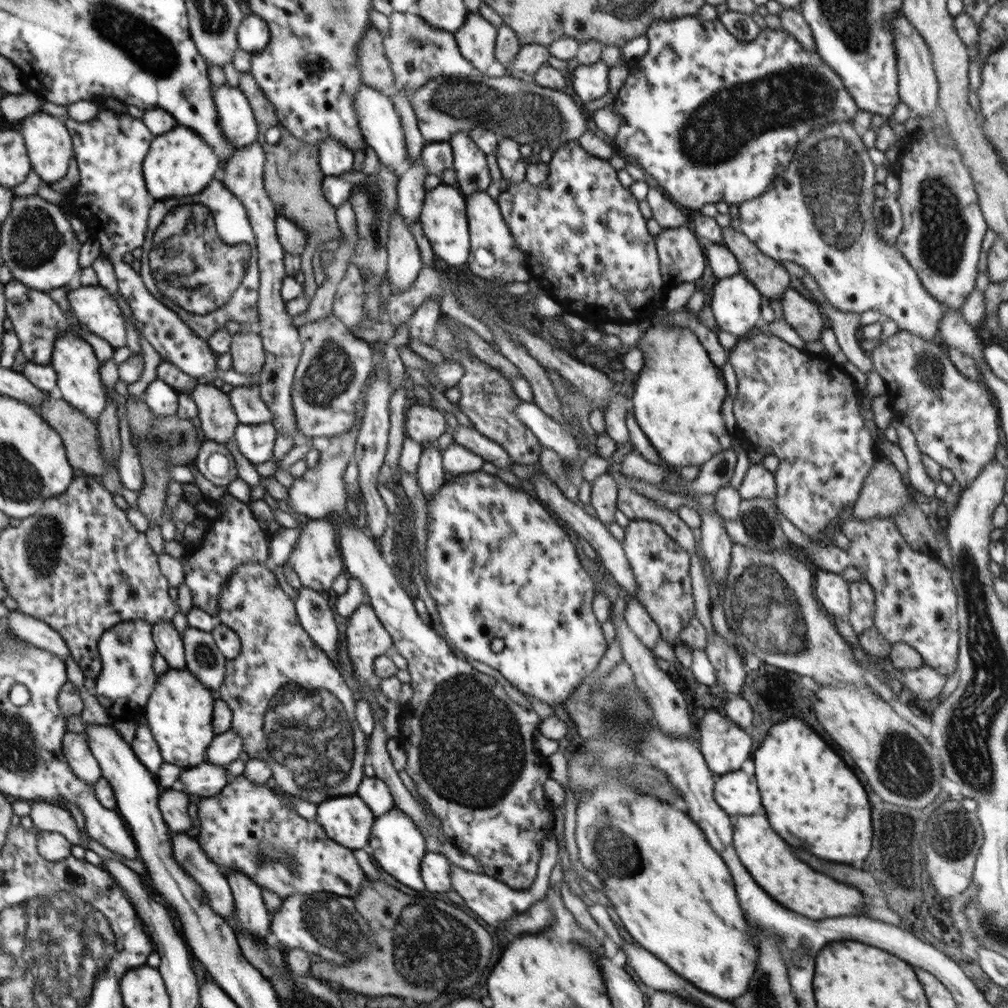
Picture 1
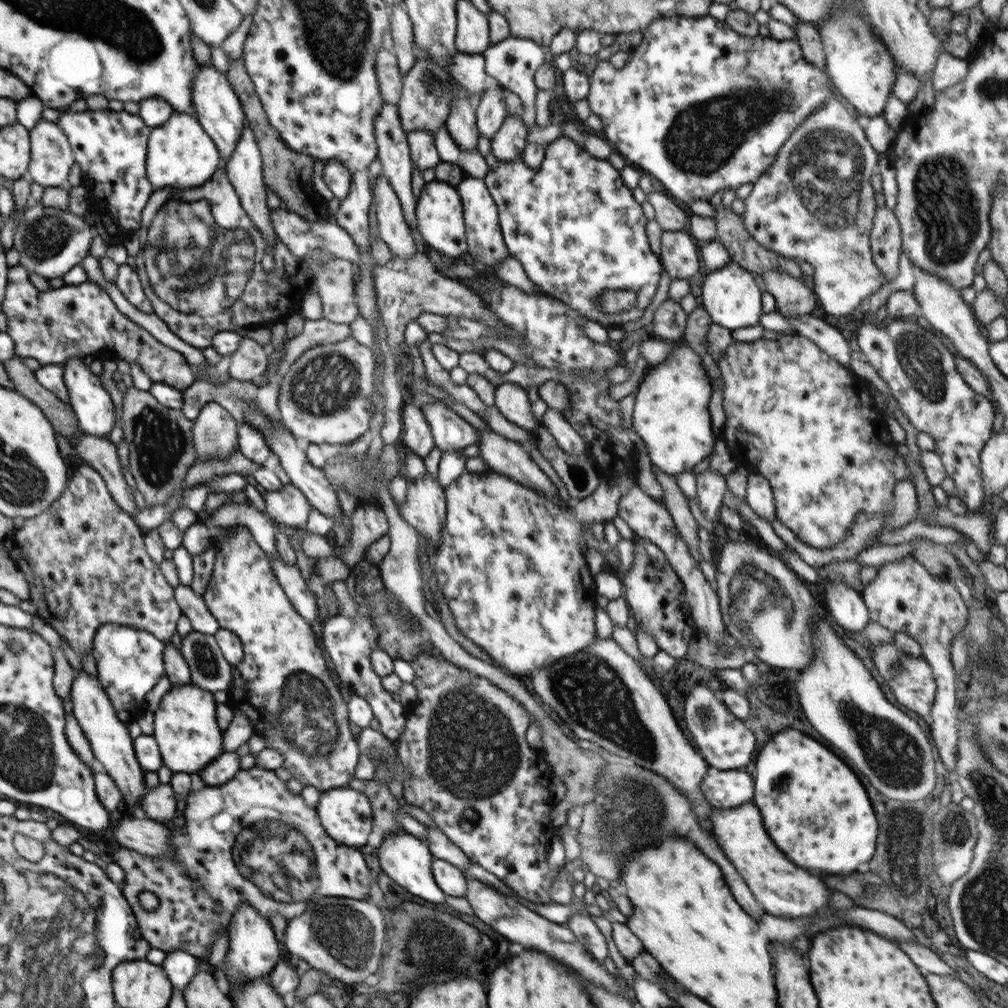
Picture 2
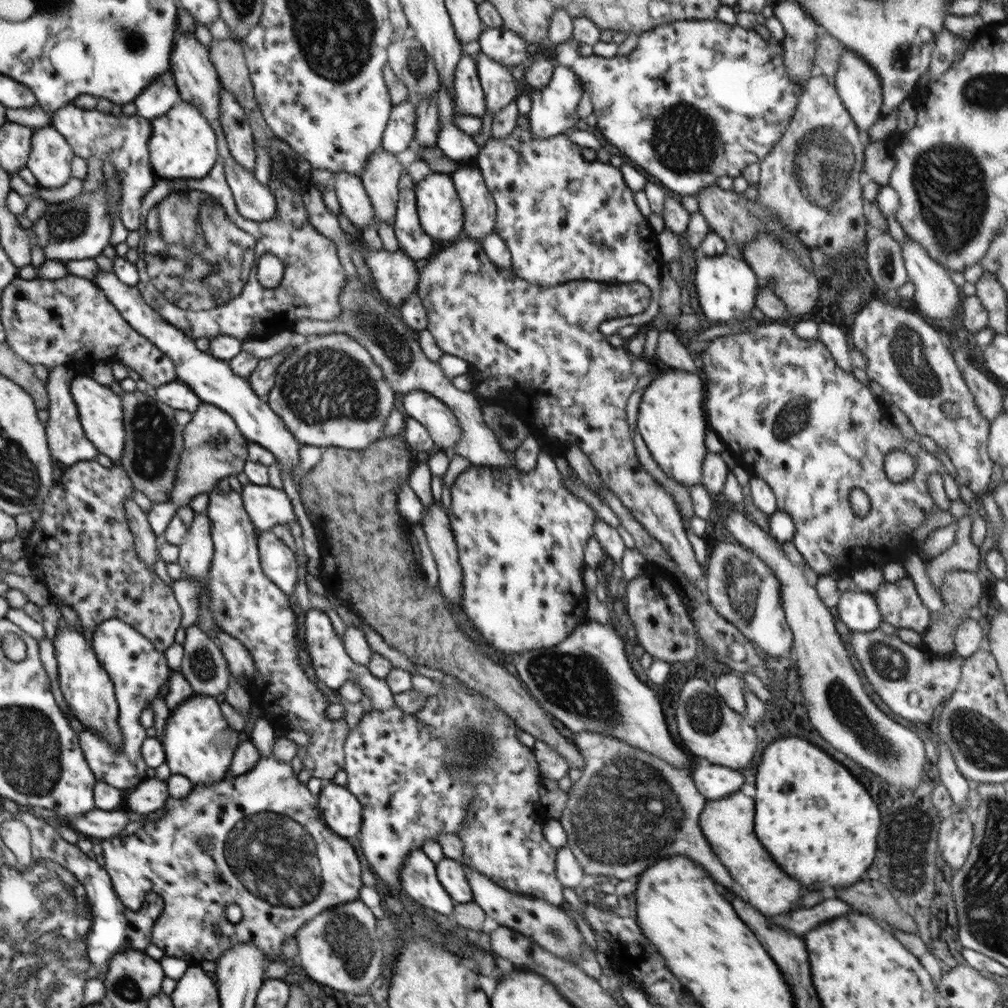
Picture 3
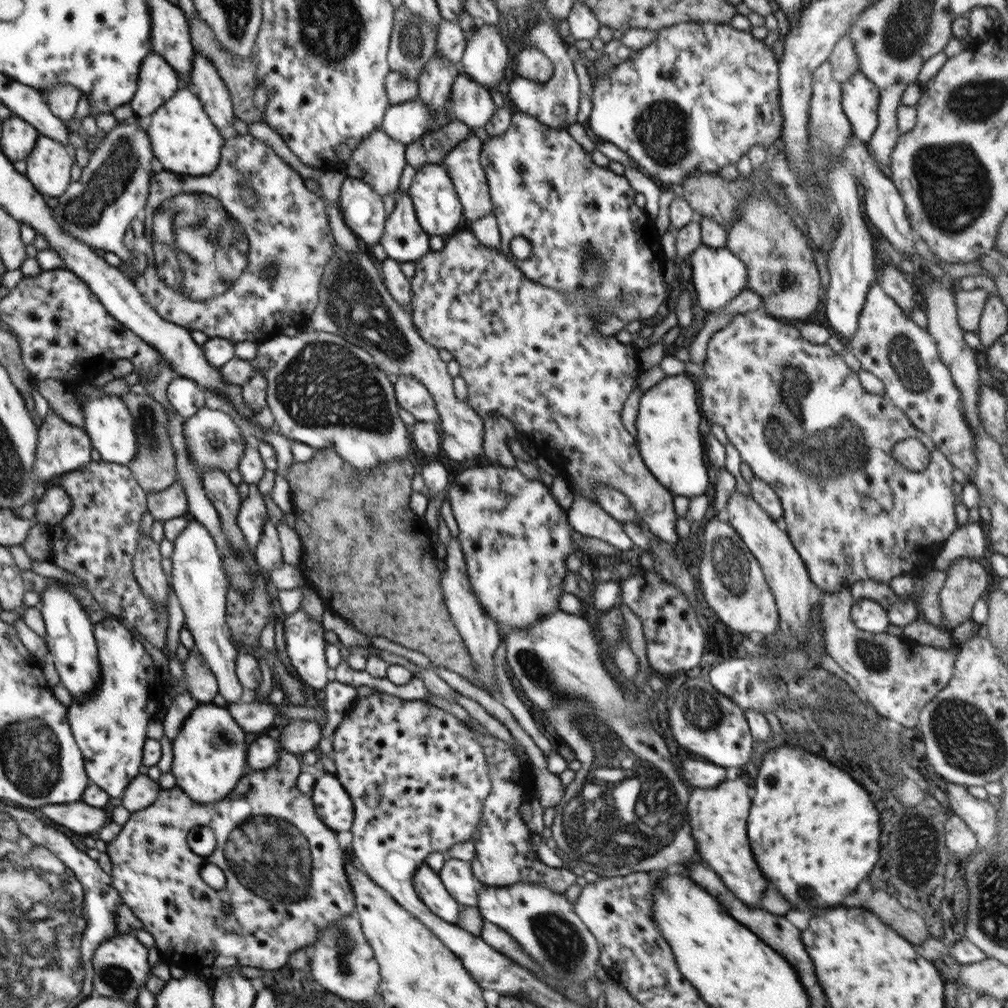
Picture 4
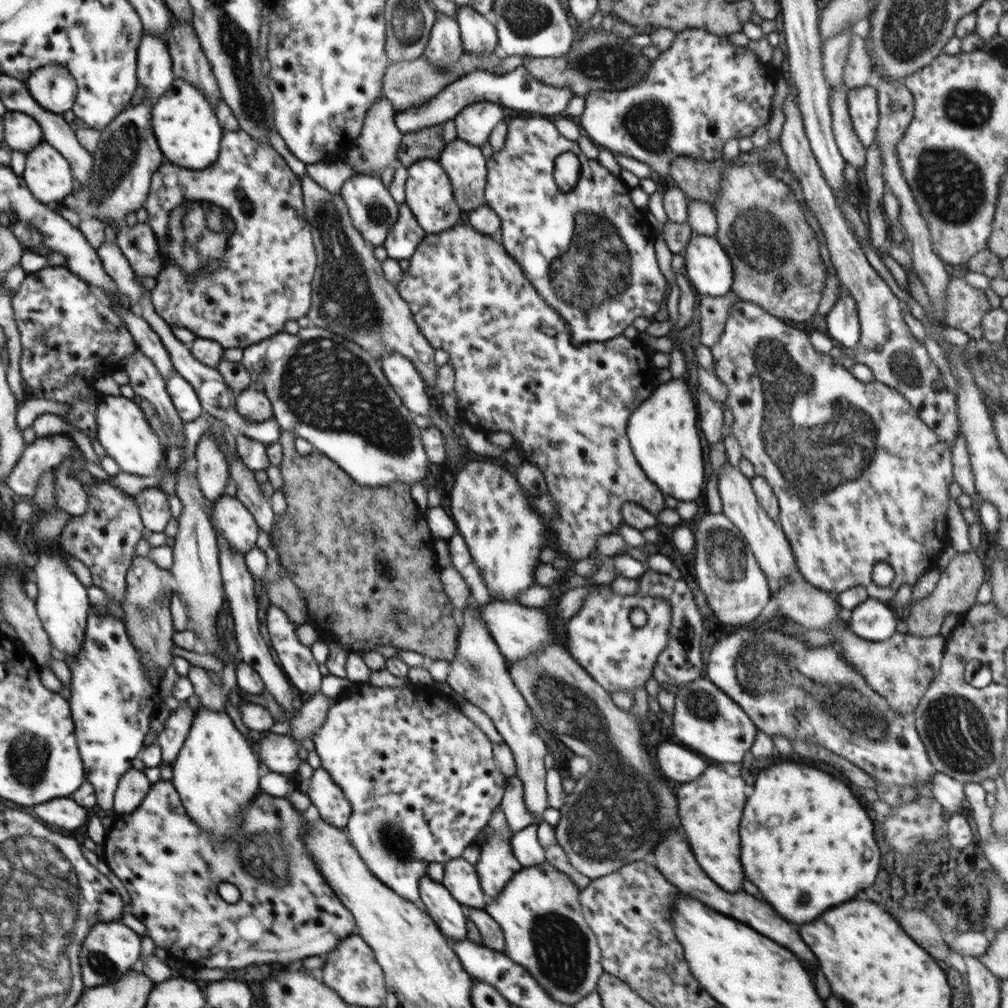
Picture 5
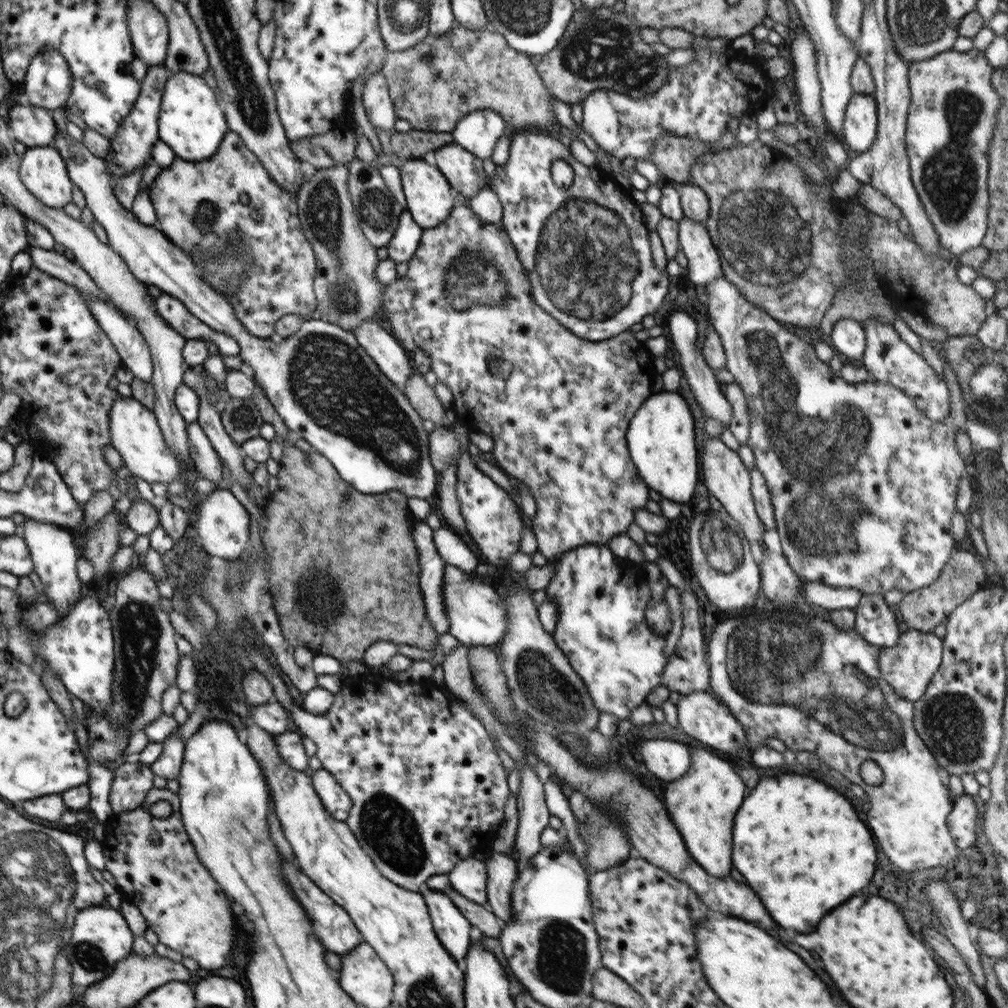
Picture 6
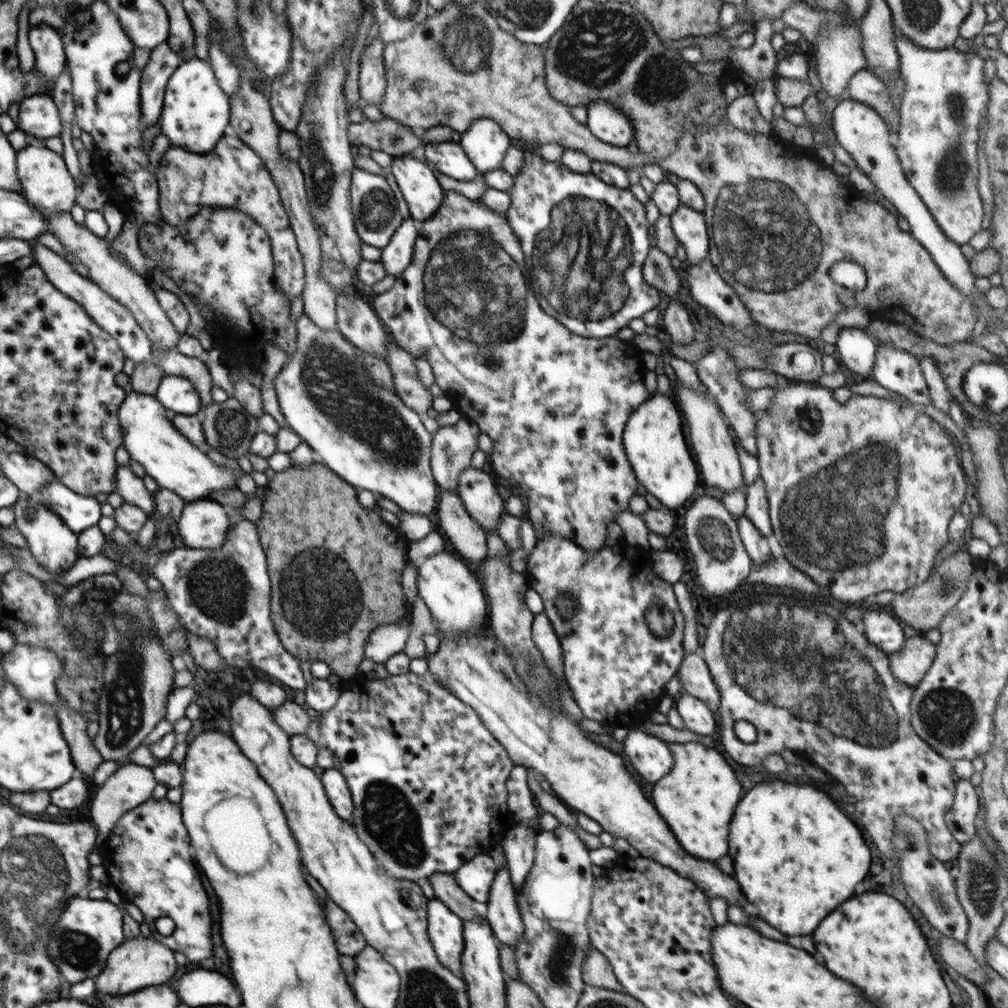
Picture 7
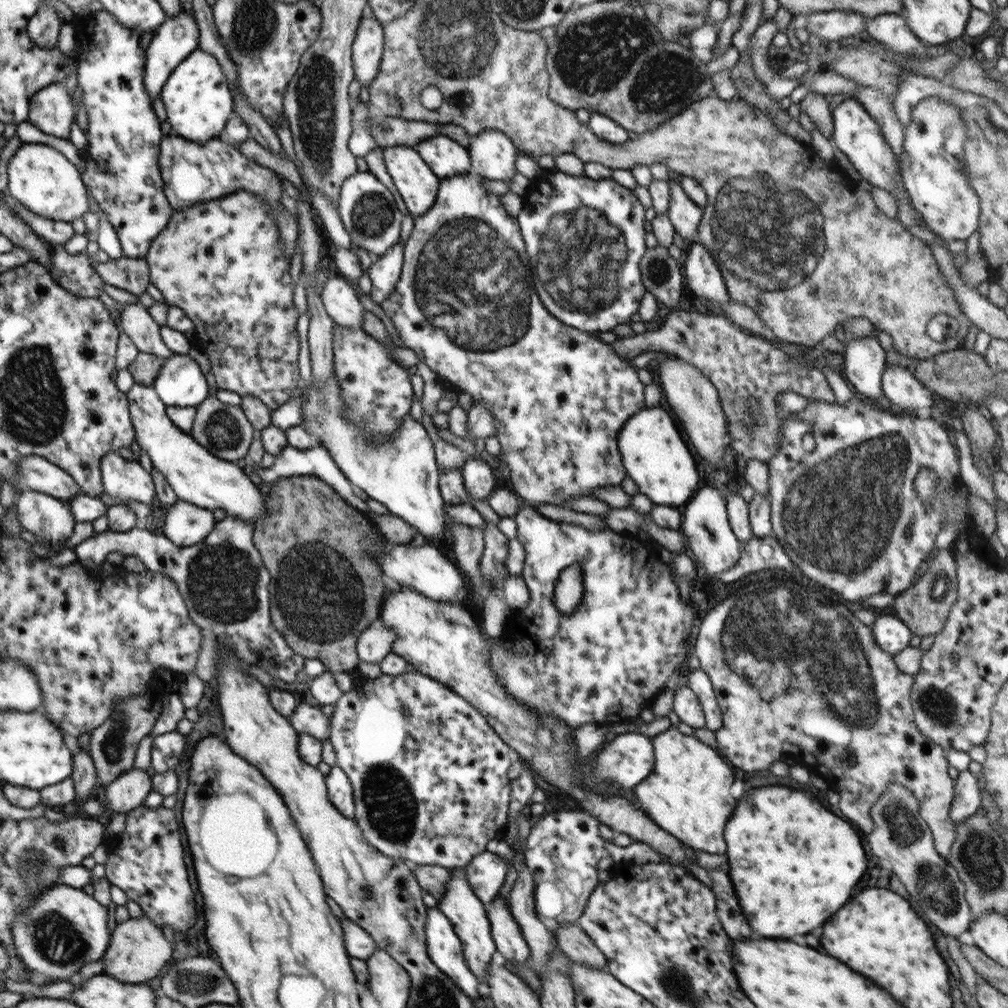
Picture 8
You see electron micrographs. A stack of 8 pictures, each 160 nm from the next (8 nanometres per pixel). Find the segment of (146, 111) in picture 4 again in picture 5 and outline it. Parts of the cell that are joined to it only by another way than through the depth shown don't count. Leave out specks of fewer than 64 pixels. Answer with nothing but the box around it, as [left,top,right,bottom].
[137,32,175,102]

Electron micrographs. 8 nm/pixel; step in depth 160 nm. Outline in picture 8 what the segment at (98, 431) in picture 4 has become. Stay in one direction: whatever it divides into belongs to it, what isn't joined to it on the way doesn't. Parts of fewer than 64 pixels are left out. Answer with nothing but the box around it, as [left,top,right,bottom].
[126,383,266,523]

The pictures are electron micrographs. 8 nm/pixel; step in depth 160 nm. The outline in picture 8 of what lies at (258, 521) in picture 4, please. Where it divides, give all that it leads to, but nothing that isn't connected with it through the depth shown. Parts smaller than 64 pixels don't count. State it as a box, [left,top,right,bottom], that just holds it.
[164,498,217,547]

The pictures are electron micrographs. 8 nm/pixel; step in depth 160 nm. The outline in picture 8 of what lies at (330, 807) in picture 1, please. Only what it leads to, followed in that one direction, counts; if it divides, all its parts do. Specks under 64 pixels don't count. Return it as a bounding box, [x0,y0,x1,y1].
[325,766,355,819]

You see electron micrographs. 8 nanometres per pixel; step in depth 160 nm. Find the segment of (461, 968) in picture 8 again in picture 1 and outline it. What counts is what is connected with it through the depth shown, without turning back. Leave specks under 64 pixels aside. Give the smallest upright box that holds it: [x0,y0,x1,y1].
[369,807,427,894]

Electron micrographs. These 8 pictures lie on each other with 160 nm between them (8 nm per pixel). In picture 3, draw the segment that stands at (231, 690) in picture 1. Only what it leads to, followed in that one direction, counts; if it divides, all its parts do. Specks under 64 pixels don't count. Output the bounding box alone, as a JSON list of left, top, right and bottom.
[207,489,350,783]

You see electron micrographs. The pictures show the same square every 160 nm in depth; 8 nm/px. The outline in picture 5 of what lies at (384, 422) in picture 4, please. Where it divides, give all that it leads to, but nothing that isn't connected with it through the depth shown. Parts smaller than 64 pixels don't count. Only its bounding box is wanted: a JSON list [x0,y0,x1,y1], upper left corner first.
[241,325,429,488]

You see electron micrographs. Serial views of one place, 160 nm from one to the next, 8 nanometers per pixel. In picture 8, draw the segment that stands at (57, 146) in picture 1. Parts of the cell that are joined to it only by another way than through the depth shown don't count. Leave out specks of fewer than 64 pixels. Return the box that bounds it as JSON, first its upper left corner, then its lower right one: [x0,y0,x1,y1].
[7,143,88,222]

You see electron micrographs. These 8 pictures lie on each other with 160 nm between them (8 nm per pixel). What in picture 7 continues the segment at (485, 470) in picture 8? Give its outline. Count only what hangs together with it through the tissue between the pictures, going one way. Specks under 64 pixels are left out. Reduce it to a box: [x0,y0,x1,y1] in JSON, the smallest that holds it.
[457,467,505,534]

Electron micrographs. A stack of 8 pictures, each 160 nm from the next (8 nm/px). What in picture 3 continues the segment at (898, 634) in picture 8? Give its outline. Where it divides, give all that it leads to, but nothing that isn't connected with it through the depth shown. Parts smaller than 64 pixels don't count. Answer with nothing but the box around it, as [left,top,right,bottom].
[838,590,882,632]

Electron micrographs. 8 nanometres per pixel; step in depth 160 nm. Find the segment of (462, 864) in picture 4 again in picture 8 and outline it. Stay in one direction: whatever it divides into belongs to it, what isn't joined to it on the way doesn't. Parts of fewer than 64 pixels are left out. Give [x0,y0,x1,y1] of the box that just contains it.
[464,851,512,903]

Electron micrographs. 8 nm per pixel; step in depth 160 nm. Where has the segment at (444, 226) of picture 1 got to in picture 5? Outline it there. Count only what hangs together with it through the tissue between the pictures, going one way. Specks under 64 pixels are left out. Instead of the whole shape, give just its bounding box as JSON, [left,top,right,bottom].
[405,160,465,237]

